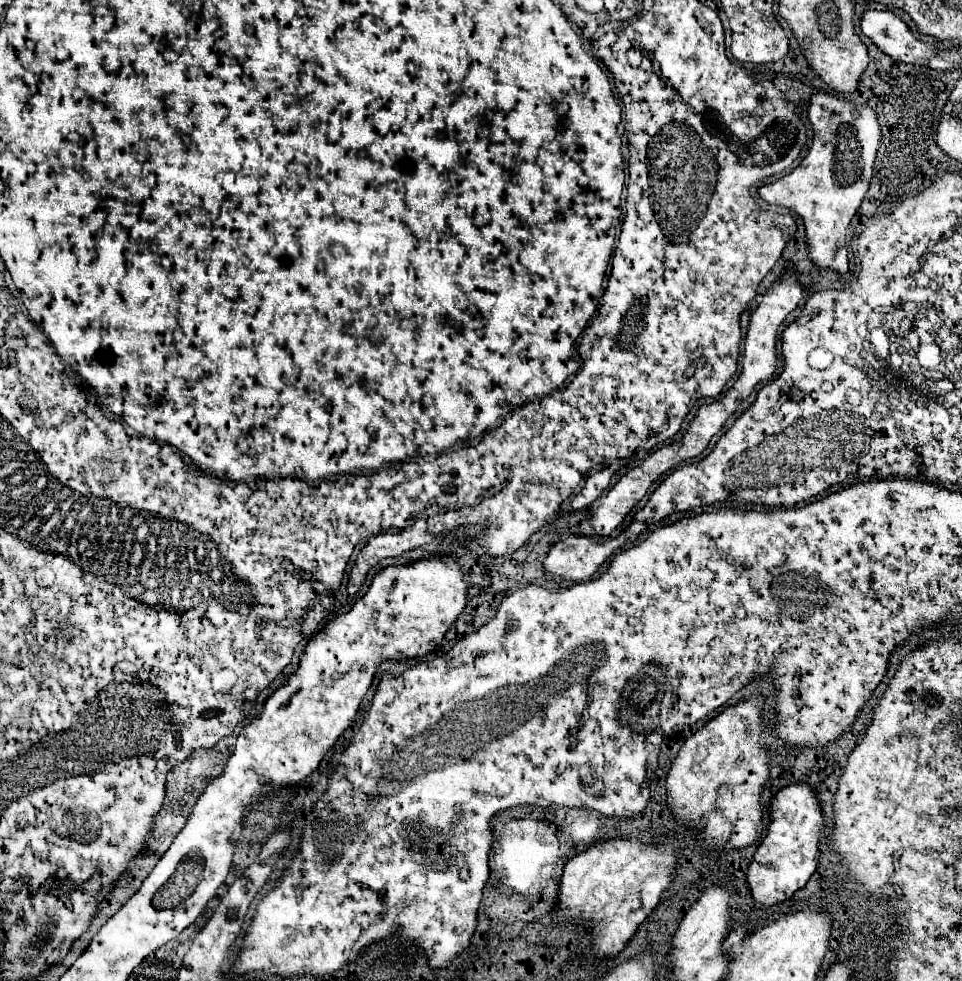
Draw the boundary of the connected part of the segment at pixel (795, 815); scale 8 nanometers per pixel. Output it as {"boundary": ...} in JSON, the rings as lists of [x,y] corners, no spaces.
{"boundary":[[[794,782],[774,796],[772,822],[768,826],[768,834],[762,838],[746,872],[756,906],[772,906],[780,900],[790,898],[796,890],[804,888],[804,884],[818,868],[824,830],[824,812],[816,790],[812,790],[810,784]]]}

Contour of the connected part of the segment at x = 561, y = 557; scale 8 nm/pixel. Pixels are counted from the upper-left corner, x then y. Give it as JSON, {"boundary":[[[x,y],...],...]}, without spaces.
{"boundary":[[[623,534],[602,542],[590,536],[568,536],[552,546],[544,560],[544,568],[558,578],[576,582],[590,580],[613,552],[626,542],[627,538]]]}

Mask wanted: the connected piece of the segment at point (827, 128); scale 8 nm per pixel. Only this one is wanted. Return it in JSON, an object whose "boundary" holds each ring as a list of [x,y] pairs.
{"boundary":[[[822,90],[812,94],[808,118],[814,128],[808,154],[790,174],[764,184],[758,196],[770,204],[792,208],[804,220],[810,258],[818,266],[844,274],[848,272],[846,230],[868,192],[874,158],[882,142],[882,124],[868,104],[854,104]]]}

